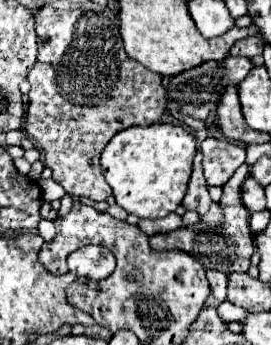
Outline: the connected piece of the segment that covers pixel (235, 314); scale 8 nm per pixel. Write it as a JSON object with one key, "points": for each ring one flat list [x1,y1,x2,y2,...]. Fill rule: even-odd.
{"points":[[227,300,219,304,217,314,219,314,219,318,221,318,225,324,229,324,229,322,239,322,241,318,245,318,245,316,247,316,247,314,245,314,245,310,241,310,241,308,233,306,233,304,231,304,231,302,227,302]]}

